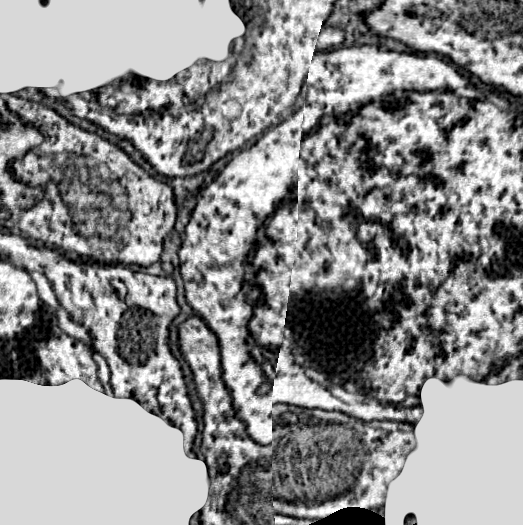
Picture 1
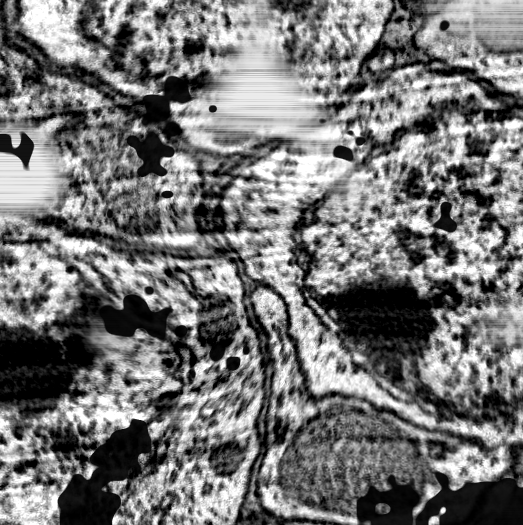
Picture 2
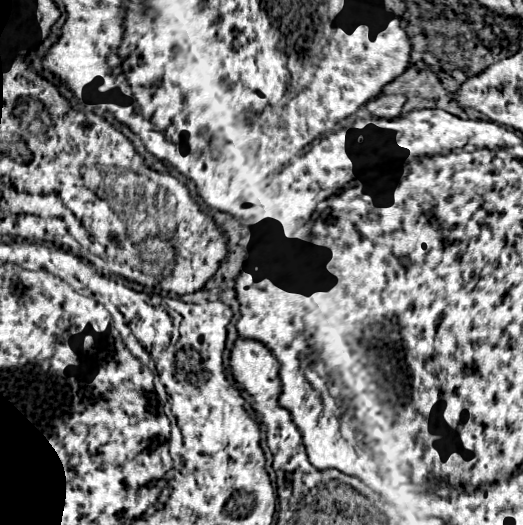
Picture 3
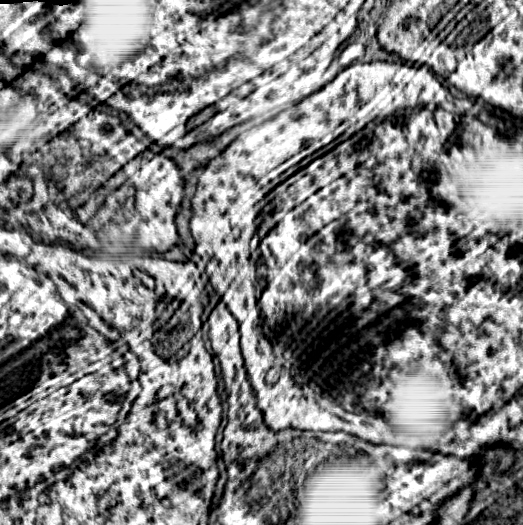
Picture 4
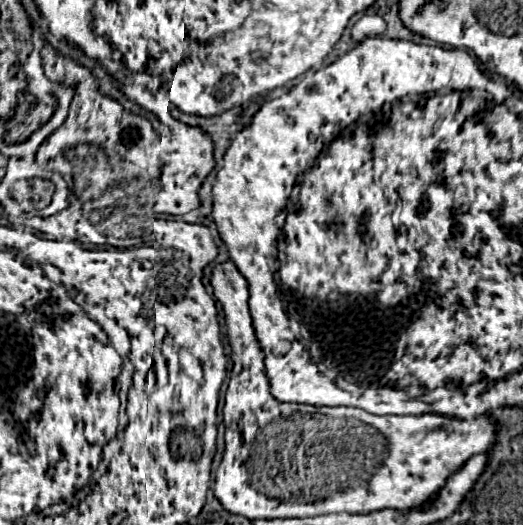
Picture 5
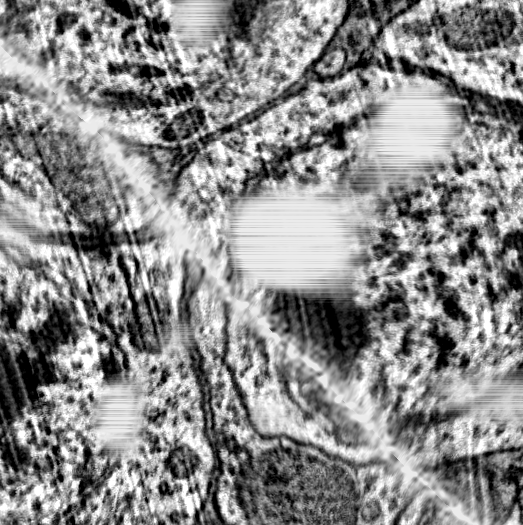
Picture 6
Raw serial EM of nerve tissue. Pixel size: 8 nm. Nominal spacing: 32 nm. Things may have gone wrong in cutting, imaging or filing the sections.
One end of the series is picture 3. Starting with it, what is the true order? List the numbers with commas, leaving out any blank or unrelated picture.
3, 6, 2, 1, 4, 5

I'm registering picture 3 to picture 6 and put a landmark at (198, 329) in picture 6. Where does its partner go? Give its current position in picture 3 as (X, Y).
(246, 373)

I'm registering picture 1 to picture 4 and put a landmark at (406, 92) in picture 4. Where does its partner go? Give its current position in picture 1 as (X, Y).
(408, 78)

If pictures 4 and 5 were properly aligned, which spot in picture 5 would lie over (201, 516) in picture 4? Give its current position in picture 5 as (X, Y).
(202, 490)

